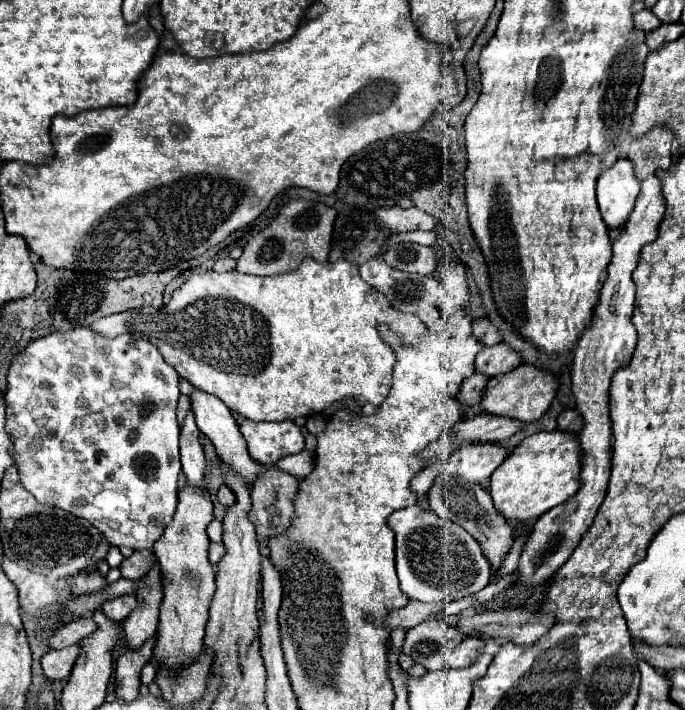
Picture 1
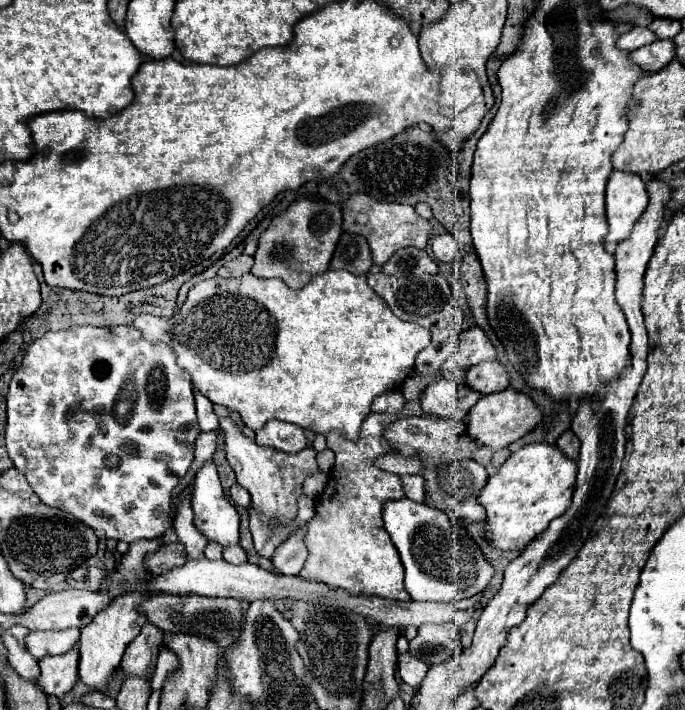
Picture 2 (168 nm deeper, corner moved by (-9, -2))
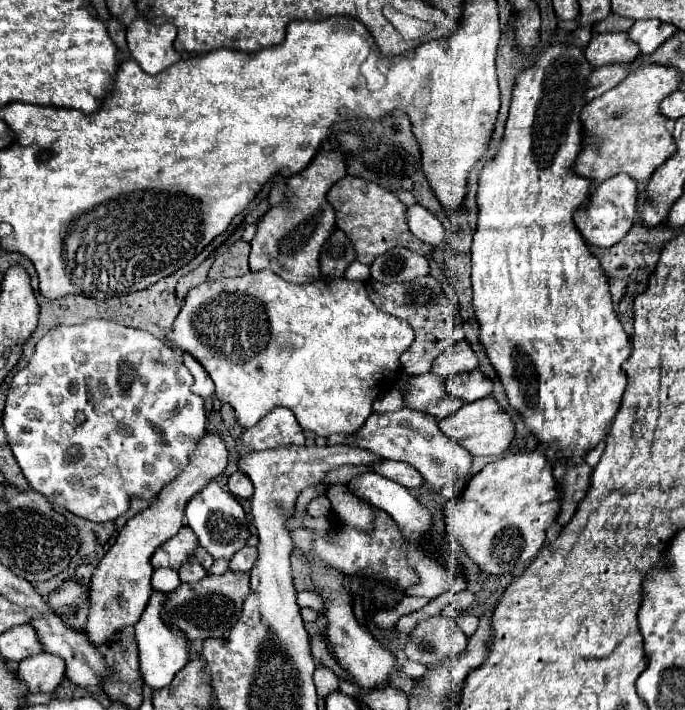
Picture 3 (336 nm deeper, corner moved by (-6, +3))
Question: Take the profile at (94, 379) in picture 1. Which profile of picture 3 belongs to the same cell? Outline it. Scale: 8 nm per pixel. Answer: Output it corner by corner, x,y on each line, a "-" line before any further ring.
89,319
79,325
59,325
37,341
37,349
33,357
29,359
29,363
21,371
15,373
9,385
9,395
7,395
7,403
3,411
3,429
7,435
7,443
25,479
35,491
45,495
51,503
59,503
61,507
65,507
77,517
83,517
95,523
107,523
107,521
115,521
117,517
125,515
127,509
131,507
133,497
137,499
157,497
159,491
169,481
173,481
177,473
185,469
185,465
189,463
191,453
195,451
199,439
205,435
205,407
199,395
191,391
191,383
193,383
193,375
183,365
183,357
173,347
169,347
167,343
151,335
149,331
125,327
121,323
103,321
103,319

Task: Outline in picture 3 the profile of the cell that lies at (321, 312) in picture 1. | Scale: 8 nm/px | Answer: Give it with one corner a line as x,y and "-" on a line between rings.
249,271
243,277
205,281
201,285
193,287
187,293
185,305
181,307
181,311
179,311
173,327
167,331
165,337
167,337
167,341
169,341
171,347
175,347
175,349
179,349
183,353
193,355
203,365
203,369
211,375
211,379
215,383
215,395
217,395
217,399
223,401
223,403
229,403
235,409
237,423
243,429
249,429
255,423
259,423
261,417
265,417
271,409
275,409
275,407
287,407
287,409
291,409
295,413
299,425
305,431
313,431
319,437
329,437
333,433
355,433
355,431
359,431
359,427
365,423
365,419
373,413
373,409
371,409
373,399
377,395
381,395
381,391
383,391
385,385
391,385
391,379
393,379
393,385
397,383
397,377
395,375
401,373
399,371
399,357
411,347
411,343
415,339
415,331
403,319
397,319
393,315
385,315
385,311
381,311
379,307
375,307
371,303
371,299
367,297
367,291
365,291
363,281
340,277
319,279
315,283
305,283
305,285
293,285
293,283
283,281
279,275
273,275
271,271
259,271
259,273

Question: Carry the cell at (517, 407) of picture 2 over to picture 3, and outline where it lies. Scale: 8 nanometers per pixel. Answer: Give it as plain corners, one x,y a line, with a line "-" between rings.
493,397
479,399
477,403
465,403
453,415
439,421
439,427
451,441
455,441
459,447
465,447
471,455
503,457
515,437
511,415
507,411
501,411
501,407
497,407
497,401

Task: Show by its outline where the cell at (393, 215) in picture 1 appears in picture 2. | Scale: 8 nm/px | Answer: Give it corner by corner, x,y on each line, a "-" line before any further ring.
352,194
348,200
344,200
342,214
344,214
342,230
364,236
372,252
372,262
378,266
386,264
394,252
406,246
426,248
430,230
432,230
430,222
420,218
412,206
398,204
398,202
378,202
378,200
372,200
368,194

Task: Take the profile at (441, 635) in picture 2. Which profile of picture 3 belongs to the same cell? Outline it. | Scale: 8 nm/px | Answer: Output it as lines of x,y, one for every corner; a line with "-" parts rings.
435,615
415,625
407,639
405,655
423,665
431,665
459,655
465,647
467,637
459,625
443,615

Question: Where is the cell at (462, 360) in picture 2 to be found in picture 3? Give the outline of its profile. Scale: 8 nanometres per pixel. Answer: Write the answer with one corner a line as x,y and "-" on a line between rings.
461,339
433,361
431,371
435,375
449,379
451,375
473,371
473,369
477,369
477,365
479,365
479,357
475,355
471,343
467,339

